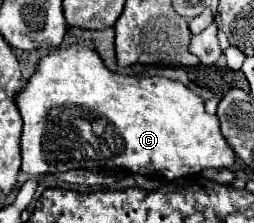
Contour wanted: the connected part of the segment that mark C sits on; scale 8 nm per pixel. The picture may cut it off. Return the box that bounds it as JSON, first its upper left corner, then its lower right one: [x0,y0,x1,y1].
[17,46,237,180]

